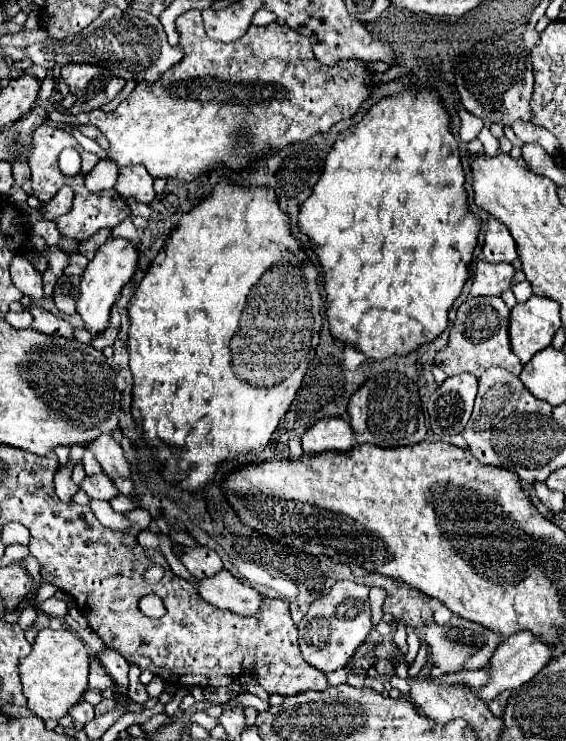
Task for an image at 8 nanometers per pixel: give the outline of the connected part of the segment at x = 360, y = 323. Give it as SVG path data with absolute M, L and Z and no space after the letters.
M406 87L404 91L396 95L388 95L374 103L368 113L362 117L360 123L356 123L350 133L342 141L336 141L330 153L326 155L324 163L324 173L320 181L314 185L312 195L300 205L300 215L298 215L298 225L300 229L316 243L316 255L322 265L322 277L324 277L324 289L326 289L326 315L330 323L330 333L342 341L342 343L352 343L360 351L366 353L368 359L380 361L392 355L408 355L422 343L430 343L436 339L448 325L448 309L460 295L466 279L470 277L470 263L472 263L472 253L478 241L480 233L480 217L470 211L468 207L468 193L464 189L466 175L462 169L460 161L460 149L458 141L454 139L450 131L450 113L444 109L440 101L440 93L430 87Z

